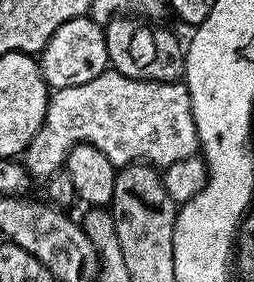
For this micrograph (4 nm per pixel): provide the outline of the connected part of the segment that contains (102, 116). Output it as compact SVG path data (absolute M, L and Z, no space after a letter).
M108 70L100 74L100 78L92 78L92 82L84 82L80 86L56 88L50 92L50 101L44 114L44 122L40 130L32 138L24 153L24 167L31 177L45 182L56 175L63 167L66 155L78 144L96 146L108 162L120 169L125 164L137 164L139 161L165 170L174 162L195 155L199 151L198 131L192 118L192 98L182 82L152 82L128 78L119 72Z

